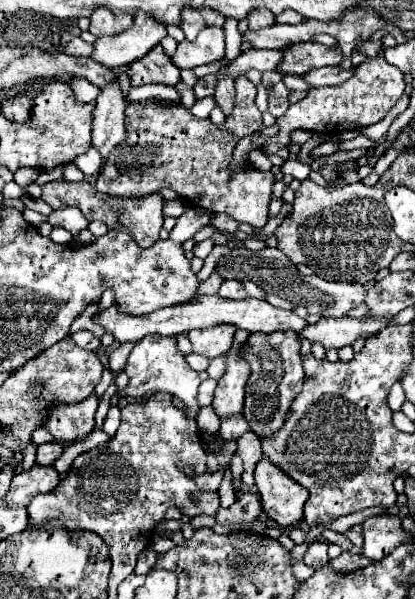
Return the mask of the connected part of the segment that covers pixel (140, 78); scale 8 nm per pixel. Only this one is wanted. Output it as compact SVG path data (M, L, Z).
M157 45L147 53L143 59L129 65L131 69L131 85L139 87L145 83L163 83L163 85L177 85L179 83L179 69L171 63L171 57L163 53L163 47Z

